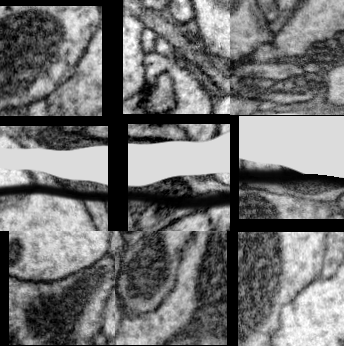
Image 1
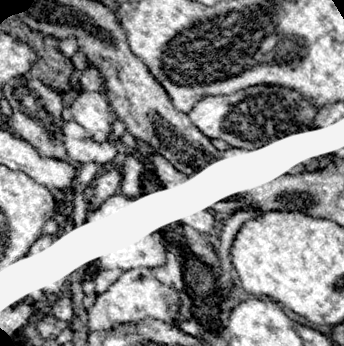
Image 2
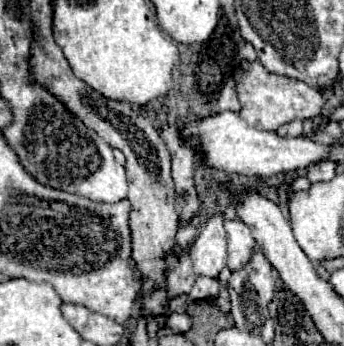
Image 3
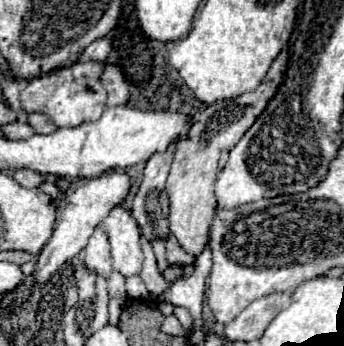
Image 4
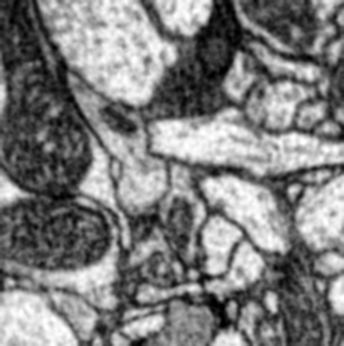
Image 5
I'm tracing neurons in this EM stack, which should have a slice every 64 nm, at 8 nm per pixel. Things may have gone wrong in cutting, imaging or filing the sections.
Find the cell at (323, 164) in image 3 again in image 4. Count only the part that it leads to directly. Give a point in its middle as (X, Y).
(28, 178)

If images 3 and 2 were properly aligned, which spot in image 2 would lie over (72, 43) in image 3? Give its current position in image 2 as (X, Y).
(336, 240)

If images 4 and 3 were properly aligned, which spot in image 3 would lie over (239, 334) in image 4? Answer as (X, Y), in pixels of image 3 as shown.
(101, 334)

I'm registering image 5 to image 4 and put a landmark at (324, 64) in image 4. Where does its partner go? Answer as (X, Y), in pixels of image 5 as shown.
(5, 53)

